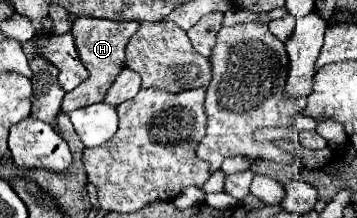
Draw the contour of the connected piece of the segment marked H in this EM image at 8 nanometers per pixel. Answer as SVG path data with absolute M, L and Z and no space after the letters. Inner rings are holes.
M78 17L72 27L72 37L78 49L78 55L84 67L90 73L90 79L96 81L96 103L104 101L106 89L114 83L114 77L124 69L124 49L126 41L136 33L138 21L108 21L108 19L94 19L94 17Z

